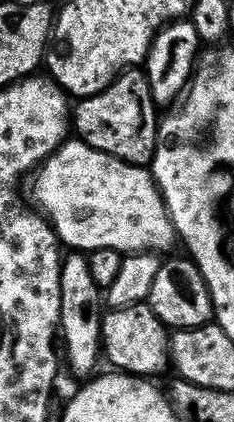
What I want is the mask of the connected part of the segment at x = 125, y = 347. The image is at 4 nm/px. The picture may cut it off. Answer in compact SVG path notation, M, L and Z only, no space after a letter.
M147 303L128 304L123 308L113 308L103 313L101 326L102 352L113 369L127 372L133 376L145 378L155 377L155 372L160 372L170 364L170 332L166 325L156 317Z

